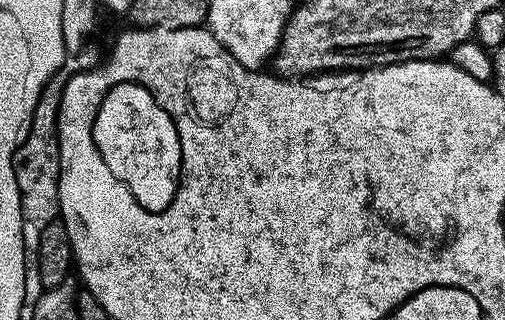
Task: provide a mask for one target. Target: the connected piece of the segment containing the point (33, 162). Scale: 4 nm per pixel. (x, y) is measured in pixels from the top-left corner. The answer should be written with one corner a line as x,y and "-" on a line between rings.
57,73
44,87
48,92
48,103
44,107
39,107
40,115
34,113
32,122
36,124
36,139
24,147
24,151
18,151
16,154
16,175
20,175
20,191
24,191
24,239
28,239
28,267
34,267
36,270
28,271
28,299
38,301
41,291
45,290
42,285
42,277
38,273
38,241
42,237
42,229
58,215
58,177
60,176
60,167
48,167
48,163
60,163
58,161
58,141
52,143
52,139
40,139
44,131
56,131
56,114
58,105
62,97
65,76

